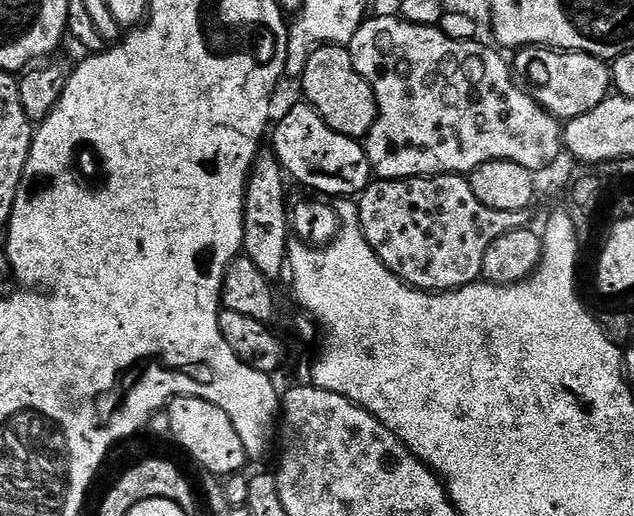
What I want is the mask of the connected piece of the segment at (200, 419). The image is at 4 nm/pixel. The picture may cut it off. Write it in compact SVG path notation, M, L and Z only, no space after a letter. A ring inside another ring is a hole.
M179 396L168 403L166 409L170 418L170 436L180 443L184 452L189 452L212 476L227 478L243 473L244 463L249 463L246 446L234 430L234 422L226 418L226 410L218 410L214 402L206 402L193 396Z

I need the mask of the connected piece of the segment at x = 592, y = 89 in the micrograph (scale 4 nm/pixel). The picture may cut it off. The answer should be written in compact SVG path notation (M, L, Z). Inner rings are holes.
M522 48L515 53L515 56L514 75L517 81L523 82L528 95L533 96L547 112L561 122L573 120L594 110L594 106L607 100L613 91L612 69L597 56L591 56L585 52L562 52L554 48Z

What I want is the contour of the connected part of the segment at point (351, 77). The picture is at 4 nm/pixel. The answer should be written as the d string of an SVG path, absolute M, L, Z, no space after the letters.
M322 44L308 56L306 70L299 77L298 84L304 87L303 99L338 134L346 134L352 140L363 141L368 131L374 126L378 116L378 106L374 90L354 70L354 58L347 47L338 44Z

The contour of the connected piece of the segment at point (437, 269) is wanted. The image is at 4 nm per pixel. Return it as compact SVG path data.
M460 174L415 176L409 180L377 179L360 193L358 207L362 234L380 261L411 288L420 288L424 292L453 292L455 288L477 283L484 275L482 261L486 258L486 250L490 250L490 242L526 224L524 212L490 210L490 206L482 206L474 190L470 190L470 182Z

